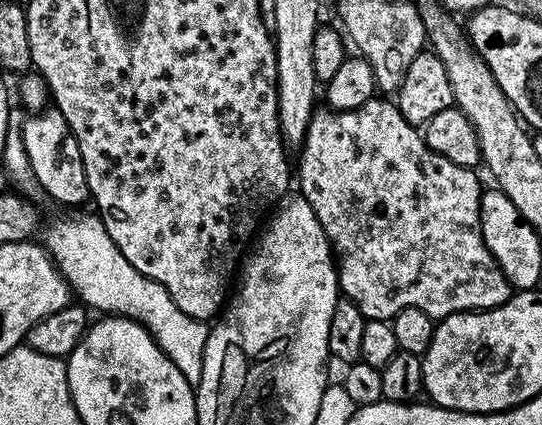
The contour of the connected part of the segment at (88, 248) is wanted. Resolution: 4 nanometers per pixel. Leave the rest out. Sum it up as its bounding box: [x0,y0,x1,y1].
[41,218,209,385]

